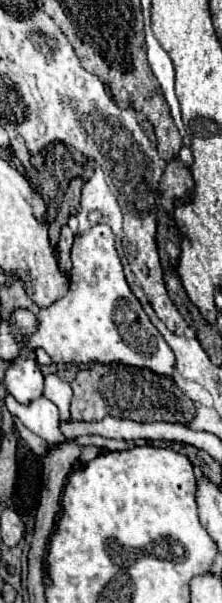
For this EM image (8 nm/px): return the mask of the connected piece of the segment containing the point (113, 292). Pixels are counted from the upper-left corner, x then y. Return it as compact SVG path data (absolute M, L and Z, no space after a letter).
M95 225L87 233L77 235L71 247L71 259L73 271L69 273L69 291L63 299L37 313L39 331L29 337L29 345L45 349L55 363L121 363L131 367L145 367L157 375L173 379L175 355L143 311L139 299L133 295L131 285L127 283L127 277L123 273L121 259L115 251L113 231L107 225Z

